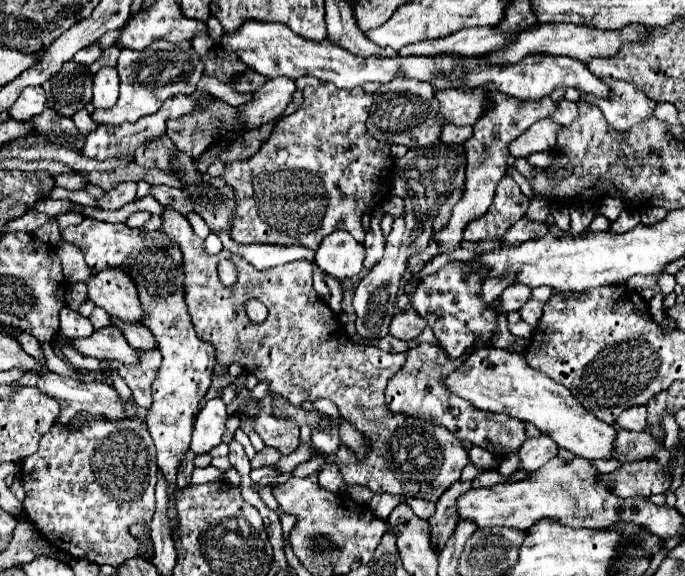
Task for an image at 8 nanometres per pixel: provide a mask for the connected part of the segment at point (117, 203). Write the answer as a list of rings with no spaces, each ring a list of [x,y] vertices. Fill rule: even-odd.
[[[120,183],[114,189],[106,191],[100,199],[96,199],[98,209],[120,209],[126,203],[134,201],[136,197],[136,183]]]

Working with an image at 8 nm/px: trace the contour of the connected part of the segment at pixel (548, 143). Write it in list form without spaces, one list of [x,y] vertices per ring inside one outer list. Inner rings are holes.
[[[550,121],[534,123],[528,131],[524,131],[518,139],[510,143],[510,155],[528,157],[536,151],[550,151],[556,145],[556,127]]]

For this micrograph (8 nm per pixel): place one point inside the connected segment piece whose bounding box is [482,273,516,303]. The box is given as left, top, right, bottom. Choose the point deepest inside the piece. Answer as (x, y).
(492, 287)

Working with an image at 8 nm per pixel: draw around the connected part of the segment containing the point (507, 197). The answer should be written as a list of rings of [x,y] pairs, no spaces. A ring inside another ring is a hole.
[[[508,175],[500,179],[496,187],[494,201],[484,217],[478,221],[472,221],[468,229],[464,231],[464,241],[480,243],[480,241],[492,241],[502,239],[504,233],[526,215],[526,209],[530,205],[530,199],[520,191],[520,187],[510,179]]]

